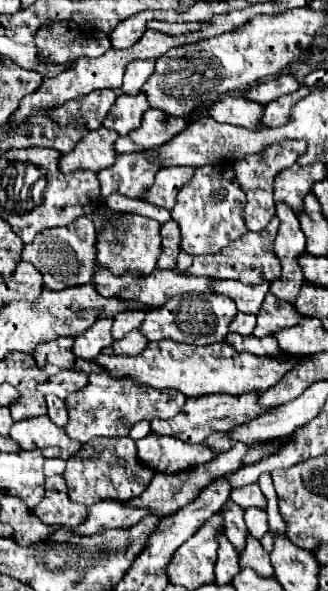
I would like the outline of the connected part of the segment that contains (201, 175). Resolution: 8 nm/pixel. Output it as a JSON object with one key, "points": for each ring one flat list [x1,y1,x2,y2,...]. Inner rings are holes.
{"points":[[208,164,204,168,196,168,192,180,178,192,178,202,172,210,172,218,180,224,182,230,182,244,180,248,192,256,198,254,216,254,222,250,228,242,240,238,244,234,244,218,240,212,244,210,244,192,240,192,240,186,236,184,236,178,232,176,232,166,228,164]]}

